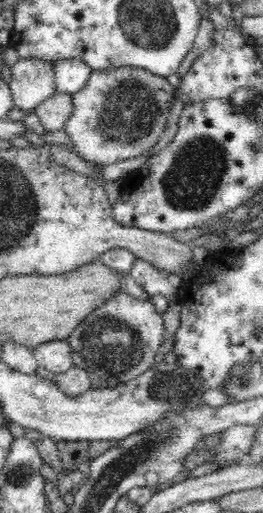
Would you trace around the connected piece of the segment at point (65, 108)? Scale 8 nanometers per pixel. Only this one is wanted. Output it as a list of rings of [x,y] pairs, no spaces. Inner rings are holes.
[[[56,92],[48,99],[42,100],[38,106],[34,106],[33,110],[46,131],[62,130],[72,116],[72,95]]]

